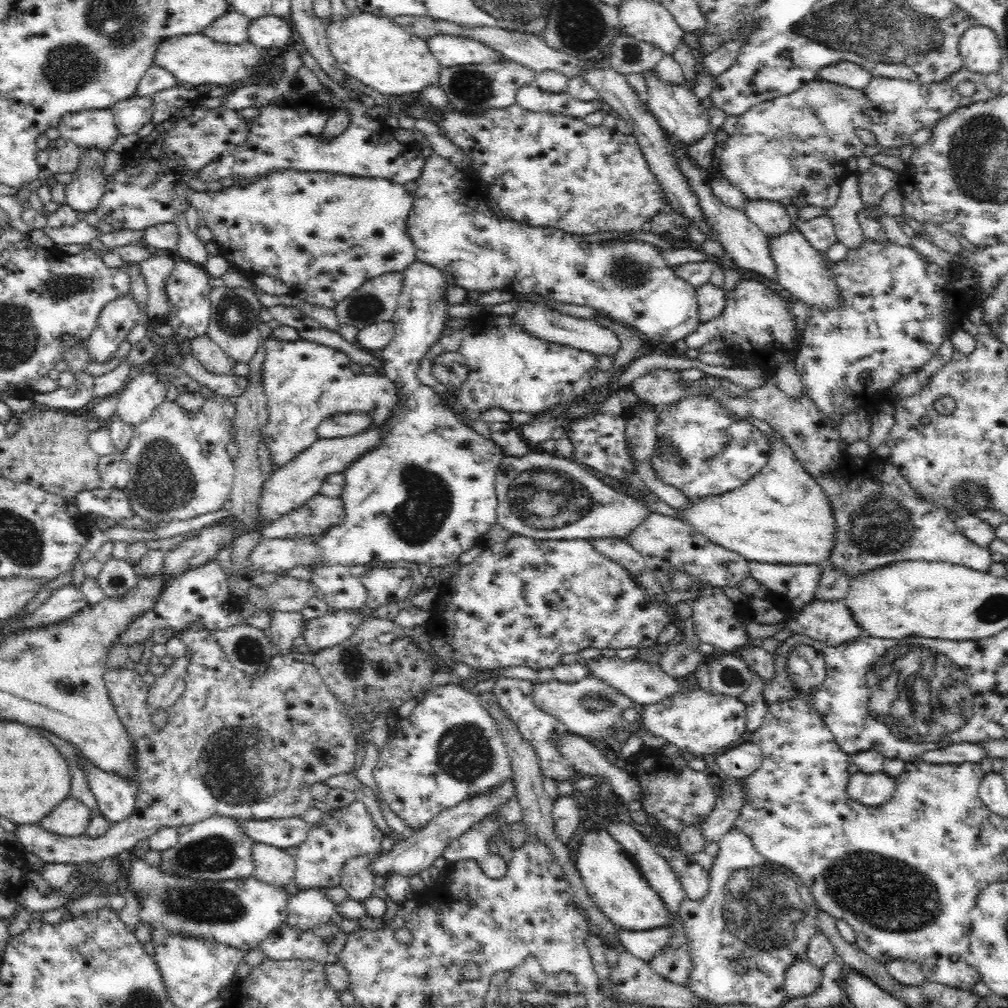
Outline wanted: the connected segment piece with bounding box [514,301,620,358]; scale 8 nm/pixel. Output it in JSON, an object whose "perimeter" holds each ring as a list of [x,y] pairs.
{"perimeter":[[[521,301],[520,303],[523,307],[514,313],[514,317],[524,327],[524,330],[536,337],[552,341],[554,344],[561,344],[564,347],[575,348],[576,351],[591,352],[592,355],[606,354],[606,356],[614,358],[620,350],[620,339],[614,332],[593,320],[565,315],[529,301]]]}

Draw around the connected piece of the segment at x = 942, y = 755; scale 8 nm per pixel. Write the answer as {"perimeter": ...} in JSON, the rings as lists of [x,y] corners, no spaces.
{"perimeter":[[[961,742],[958,744],[950,744],[942,749],[934,748],[924,752],[924,756],[920,758],[922,761],[936,764],[979,764],[988,758],[988,751],[982,743]]]}

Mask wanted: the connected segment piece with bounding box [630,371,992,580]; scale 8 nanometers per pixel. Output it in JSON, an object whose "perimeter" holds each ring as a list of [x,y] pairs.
{"perimeter":[[[653,371],[650,375],[644,378],[638,378],[633,384],[630,385],[630,388],[636,393],[636,396],[639,398],[640,402],[644,402],[655,407],[663,405],[667,406],[668,404],[676,404],[676,402],[680,402],[680,400],[684,400],[686,396],[689,398],[700,398],[703,396],[704,398],[713,398],[715,402],[717,402],[718,406],[725,408],[728,412],[739,416],[740,418],[756,418],[756,420],[762,420],[762,422],[766,422],[770,428],[773,428],[779,436],[781,436],[781,440],[783,440],[784,444],[787,444],[790,447],[790,450],[795,454],[795,457],[802,461],[804,464],[804,469],[808,471],[808,474],[812,476],[812,478],[816,479],[816,483],[824,489],[824,493],[828,495],[828,499],[830,499],[830,505],[834,507],[834,517],[836,517],[836,523],[838,523],[838,530],[836,530],[836,548],[834,548],[834,552],[832,552],[832,556],[828,558],[825,562],[830,563],[830,565],[834,565],[834,567],[840,567],[843,572],[847,572],[849,576],[851,576],[851,580],[858,576],[859,574],[864,574],[864,572],[868,572],[868,570],[872,570],[873,568],[883,567],[886,565],[891,565],[896,562],[900,561],[926,561],[926,562],[942,562],[942,563],[950,563],[955,564],[956,566],[964,566],[964,568],[969,568],[972,571],[988,573],[990,565],[992,564],[992,556],[990,555],[991,552],[988,548],[982,548],[977,544],[974,544],[971,540],[968,540],[961,532],[958,532],[958,529],[955,527],[955,520],[957,519],[957,515],[952,514],[951,512],[946,512],[945,508],[940,508],[937,504],[932,504],[931,502],[924,502],[917,494],[909,487],[909,484],[906,482],[906,479],[889,463],[888,458],[883,458],[881,461],[873,458],[852,458],[847,451],[840,448],[839,440],[838,440],[838,430],[836,426],[831,426],[829,420],[820,414],[817,411],[816,406],[812,404],[808,400],[807,396],[803,396],[803,399],[799,401],[794,401],[791,397],[788,397],[785,393],[780,391],[778,387],[774,384],[764,384],[760,385],[751,389],[746,390],[743,394],[736,394],[732,395],[728,393],[722,387],[721,378],[718,376],[705,376],[702,380],[694,381],[692,383],[685,382],[678,373],[674,373],[672,371]]]}

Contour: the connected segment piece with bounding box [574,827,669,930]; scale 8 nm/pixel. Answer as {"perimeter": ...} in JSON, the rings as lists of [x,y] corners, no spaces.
{"perimeter":[[[601,827],[589,829],[581,837],[574,866],[594,906],[616,927],[626,930],[664,927],[669,917],[666,903],[656,889],[650,886],[639,868],[629,860],[622,845]]]}

